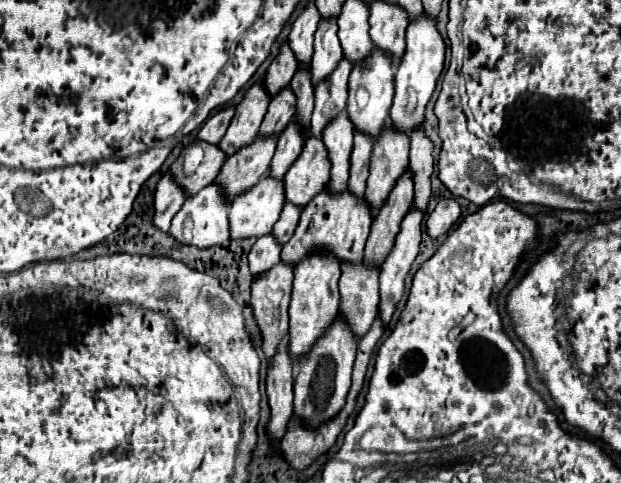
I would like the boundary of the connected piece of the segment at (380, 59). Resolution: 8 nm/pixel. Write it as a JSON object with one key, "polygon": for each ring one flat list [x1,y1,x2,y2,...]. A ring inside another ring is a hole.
{"polygon":[[375,49,369,53,369,57,365,57,363,61,359,61,357,65,353,65,351,77,349,77,349,99,347,99,347,113,351,115,351,121,355,125,355,129,361,129,373,137,377,137,377,133,381,133,381,129,387,123,389,117,389,107,391,107,391,97,393,97,393,59,389,53,385,53,383,49],[359,87,365,87,365,91,369,93,369,101,365,107,357,105,357,91]]}

